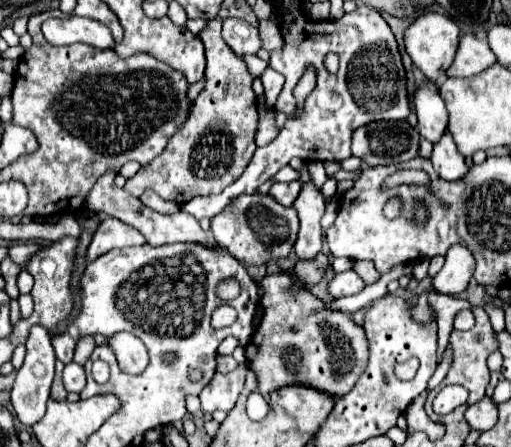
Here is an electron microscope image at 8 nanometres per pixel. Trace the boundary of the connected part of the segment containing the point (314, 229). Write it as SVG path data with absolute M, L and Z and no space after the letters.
M312 179L302 185L302 191L294 201L294 209L300 219L300 233L294 251L300 259L312 259L316 257L324 243L320 227L320 219L324 215L324 195L318 191Z

